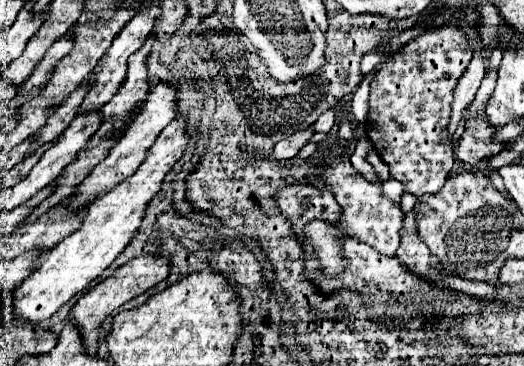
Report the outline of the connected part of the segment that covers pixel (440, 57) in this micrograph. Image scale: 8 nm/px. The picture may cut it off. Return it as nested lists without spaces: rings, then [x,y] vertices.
[[[450,18],[442,22],[440,28],[424,32],[422,36],[414,38],[404,48],[394,52],[384,64],[380,64],[372,80],[370,110],[366,118],[366,136],[372,142],[374,150],[380,154],[380,158],[388,164],[392,178],[402,182],[404,190],[412,192],[414,196],[436,194],[446,182],[454,164],[454,142],[452,136],[448,134],[454,88],[458,80],[464,76],[472,60],[472,54],[468,54],[470,42],[466,40],[460,28],[462,24]]]

